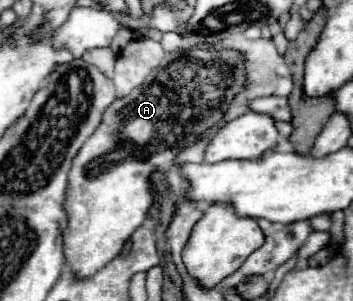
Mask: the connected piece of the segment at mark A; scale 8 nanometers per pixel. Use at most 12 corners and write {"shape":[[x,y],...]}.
{"shape":[[176,51],[72,159],[66,267],[90,279],[152,205],[150,175],[242,91],[236,51]]}

